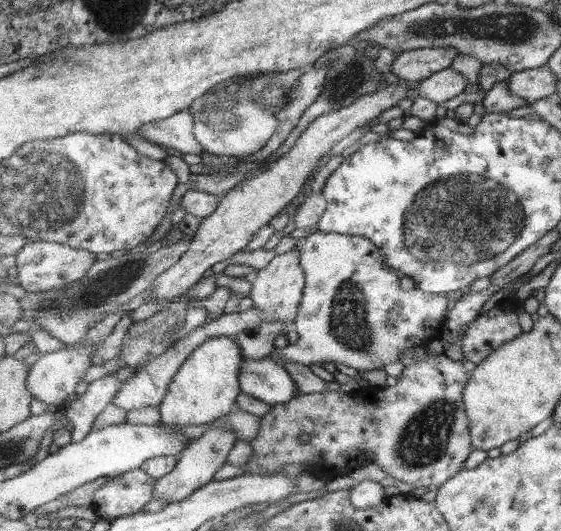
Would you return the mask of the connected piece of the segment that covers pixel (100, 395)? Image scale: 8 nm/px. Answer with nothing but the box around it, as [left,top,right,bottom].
[62,371,124,443]

